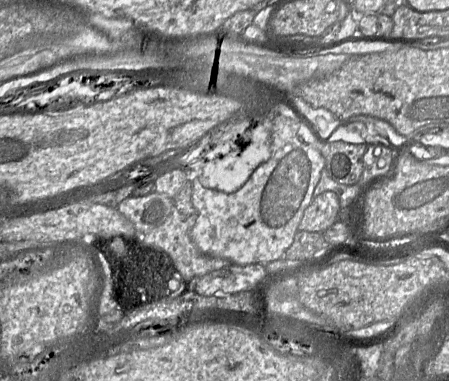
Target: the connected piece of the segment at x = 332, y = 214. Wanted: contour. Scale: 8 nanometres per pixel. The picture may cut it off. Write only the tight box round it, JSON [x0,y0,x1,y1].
[298,191,340,232]

